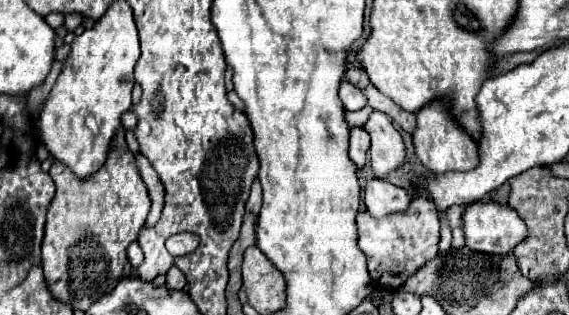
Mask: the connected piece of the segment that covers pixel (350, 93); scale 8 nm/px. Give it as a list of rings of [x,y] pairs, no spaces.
[[[344,80],[344,82],[340,84],[340,98],[342,98],[344,108],[350,110],[350,112],[362,110],[362,108],[368,104],[366,96],[362,94],[362,88],[358,88],[356,84],[352,84],[352,82],[348,82],[348,80]]]

